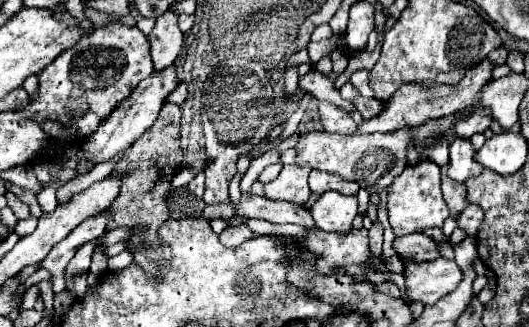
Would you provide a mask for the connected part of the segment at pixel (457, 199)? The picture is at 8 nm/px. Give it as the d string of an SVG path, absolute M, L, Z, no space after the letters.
M447 165L441 167L441 185L443 185L443 197L449 205L449 211L461 213L469 201L467 201L467 187L463 183L457 183L447 177Z

